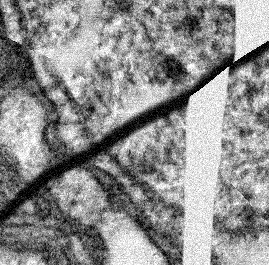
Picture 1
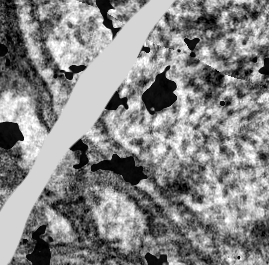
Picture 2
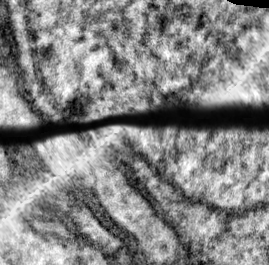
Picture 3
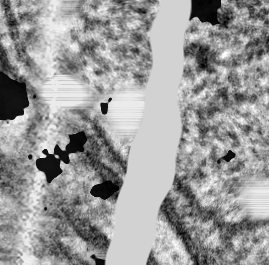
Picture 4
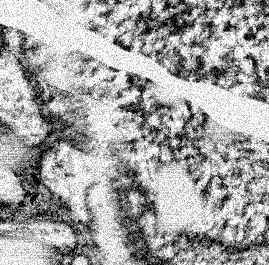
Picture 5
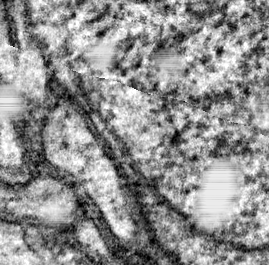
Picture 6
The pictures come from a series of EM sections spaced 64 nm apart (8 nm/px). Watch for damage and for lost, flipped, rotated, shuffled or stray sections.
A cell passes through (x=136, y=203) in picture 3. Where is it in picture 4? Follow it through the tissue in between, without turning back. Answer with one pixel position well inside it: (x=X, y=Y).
(x=170, y=250)

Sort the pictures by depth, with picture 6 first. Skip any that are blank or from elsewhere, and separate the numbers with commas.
6, 5, 3, 4, 1, 2

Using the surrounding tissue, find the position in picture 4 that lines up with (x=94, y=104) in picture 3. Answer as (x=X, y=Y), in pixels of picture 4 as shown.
(x=78, y=69)

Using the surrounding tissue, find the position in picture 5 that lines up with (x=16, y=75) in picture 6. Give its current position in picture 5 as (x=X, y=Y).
(x=6, y=107)

